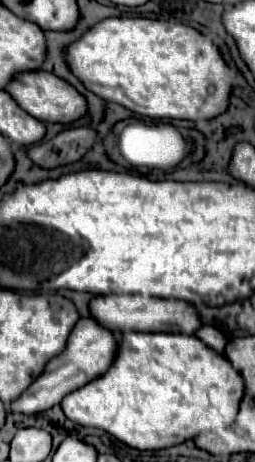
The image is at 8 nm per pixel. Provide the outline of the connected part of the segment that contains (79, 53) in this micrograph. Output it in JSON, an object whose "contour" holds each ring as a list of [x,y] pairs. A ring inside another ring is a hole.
{"contour":[[[110,17],[92,25],[80,39],[68,43],[64,47],[64,61],[88,91],[144,117],[202,121],[224,113],[228,107],[232,75],[218,47],[188,25],[142,17]]]}

